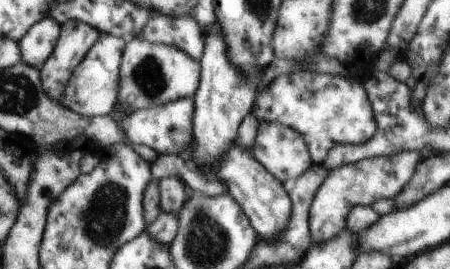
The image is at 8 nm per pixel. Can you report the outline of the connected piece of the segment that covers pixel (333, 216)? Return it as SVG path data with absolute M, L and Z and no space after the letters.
M402 151L387 156L365 158L332 169L313 198L309 229L313 246L320 246L346 229L349 212L355 206L369 206L377 199L394 199L407 187L421 159L421 151Z

